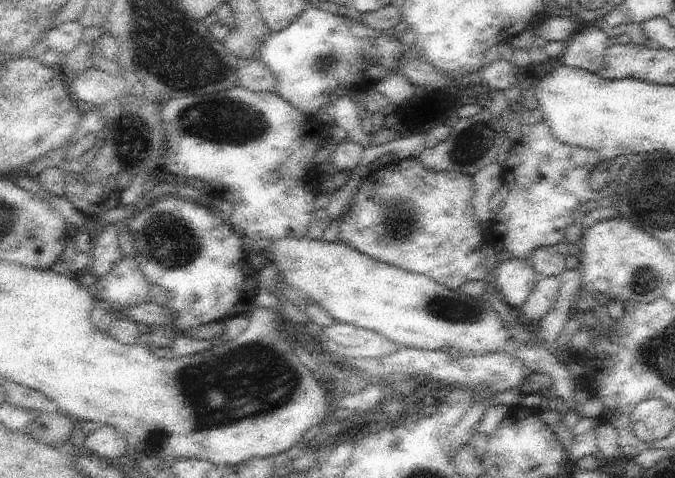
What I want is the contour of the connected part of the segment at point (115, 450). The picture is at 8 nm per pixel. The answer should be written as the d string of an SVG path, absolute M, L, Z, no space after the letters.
M101 425L86 436L82 449L111 461L124 456L128 447L127 438L122 431L112 425Z

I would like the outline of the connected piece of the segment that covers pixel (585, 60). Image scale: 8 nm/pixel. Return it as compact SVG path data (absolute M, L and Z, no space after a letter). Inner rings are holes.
M594 23L586 24L568 42L563 54L564 65L596 73L604 64L608 37L605 28Z

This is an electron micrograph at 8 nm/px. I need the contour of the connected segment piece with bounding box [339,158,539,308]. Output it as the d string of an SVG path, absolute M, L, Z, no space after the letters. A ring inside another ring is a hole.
M407 158L392 160L388 164L384 164L377 169L370 172L366 180L364 180L363 185L358 190L356 196L352 200L351 207L340 220L339 226L339 236L347 245L353 246L356 250L363 252L364 254L370 255L372 258L378 259L379 261L384 261L385 263L406 269L407 271L412 271L415 273L420 273L430 278L433 278L438 284L444 285L453 291L460 291L465 282L470 281L491 281L492 286L495 287L504 296L510 306L514 308L520 308L536 286L539 281L539 276L532 266L531 260L525 261L522 259L511 258L507 261L498 264L495 269L494 274L488 267L488 256L489 250L486 242L484 242L484 234L482 233L482 224L479 216L476 214L475 206L473 205L473 200L475 197L475 182L470 175L462 174L456 171L440 171L436 172L433 170L428 170L418 159Z

